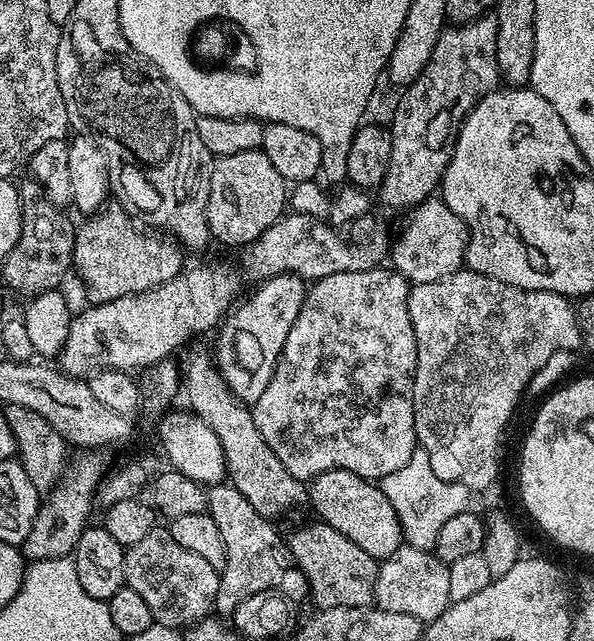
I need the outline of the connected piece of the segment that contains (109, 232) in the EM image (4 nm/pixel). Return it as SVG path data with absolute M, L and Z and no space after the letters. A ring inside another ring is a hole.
M109 203L85 220L88 221L76 229L72 266L84 283L89 305L105 304L114 298L129 296L131 292L157 288L185 271L185 249L167 234L145 230L119 204Z

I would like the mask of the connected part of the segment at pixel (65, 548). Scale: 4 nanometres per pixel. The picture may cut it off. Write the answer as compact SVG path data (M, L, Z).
M80 450L69 459L59 482L43 497L34 526L30 526L30 534L22 545L23 555L29 561L71 557L78 538L82 538L85 528L89 527L92 503L97 503L99 490L109 471L103 454L100 450Z

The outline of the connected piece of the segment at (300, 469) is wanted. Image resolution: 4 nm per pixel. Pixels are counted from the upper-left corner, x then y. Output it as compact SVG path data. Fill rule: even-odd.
M377 266L370 270L330 274L326 278L315 281L305 291L304 305L300 307L298 318L294 318L294 326L290 326L290 334L286 334L286 342L281 344L280 351L275 357L270 382L266 382L266 390L262 390L262 398L258 398L258 402L251 405L254 426L258 426L258 434L266 438L266 446L270 446L274 454L278 454L278 462L282 462L282 466L286 466L286 470L294 474L294 478L311 482L315 476L326 470L341 468L358 474L363 480L379 482L386 474L394 474L394 470L402 470L402 466L406 466L406 462L410 462L412 455L418 451L412 405L418 346L414 342L414 326L410 322L408 309L409 287L408 279L395 268Z

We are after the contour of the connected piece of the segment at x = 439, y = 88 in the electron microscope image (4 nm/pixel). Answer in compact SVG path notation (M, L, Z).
M485 14L477 20L466 20L455 26L445 27L438 38L438 46L434 46L434 54L430 54L430 62L426 62L426 70L422 70L413 84L401 91L404 93L392 112L390 166L386 166L384 183L378 189L380 200L386 207L411 210L425 203L431 197L428 195L439 189L452 157L452 147L456 145L456 138L460 135L461 124L472 113L472 107L477 104L478 98L496 91L501 84L498 70L498 22L495 15Z

